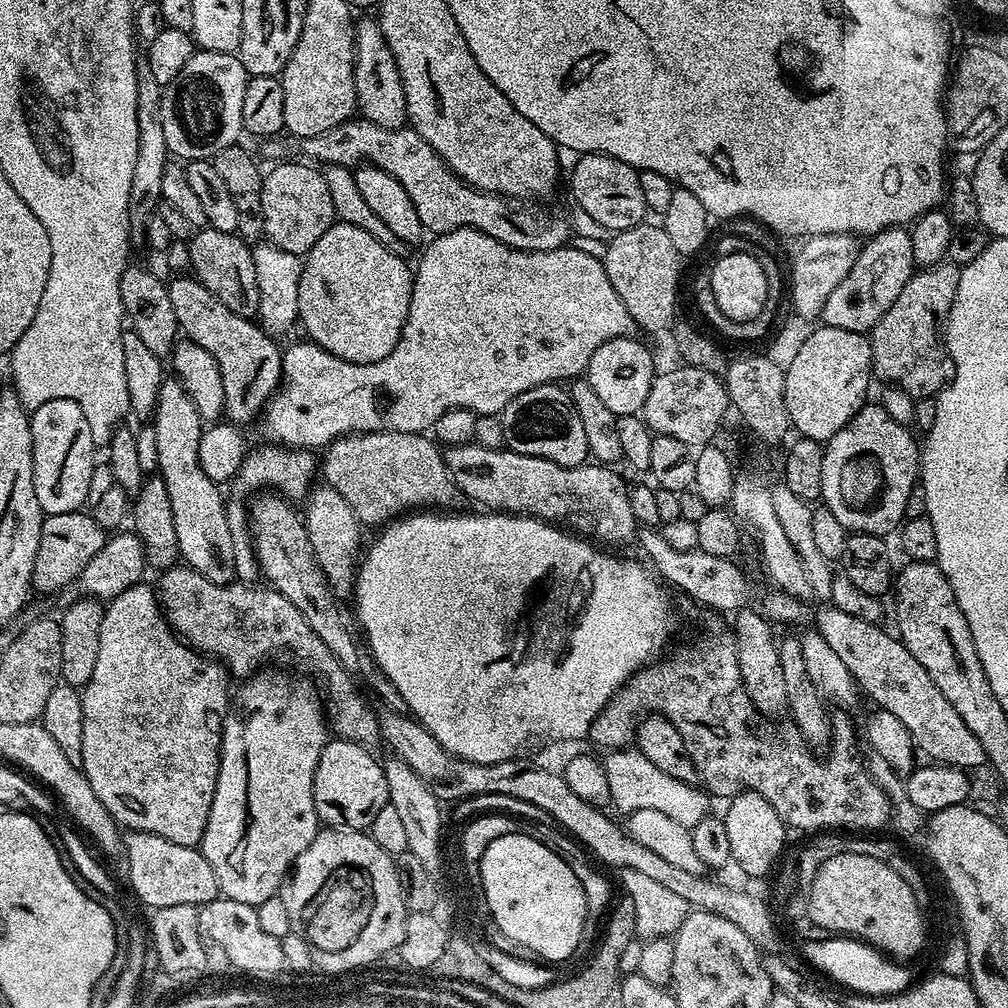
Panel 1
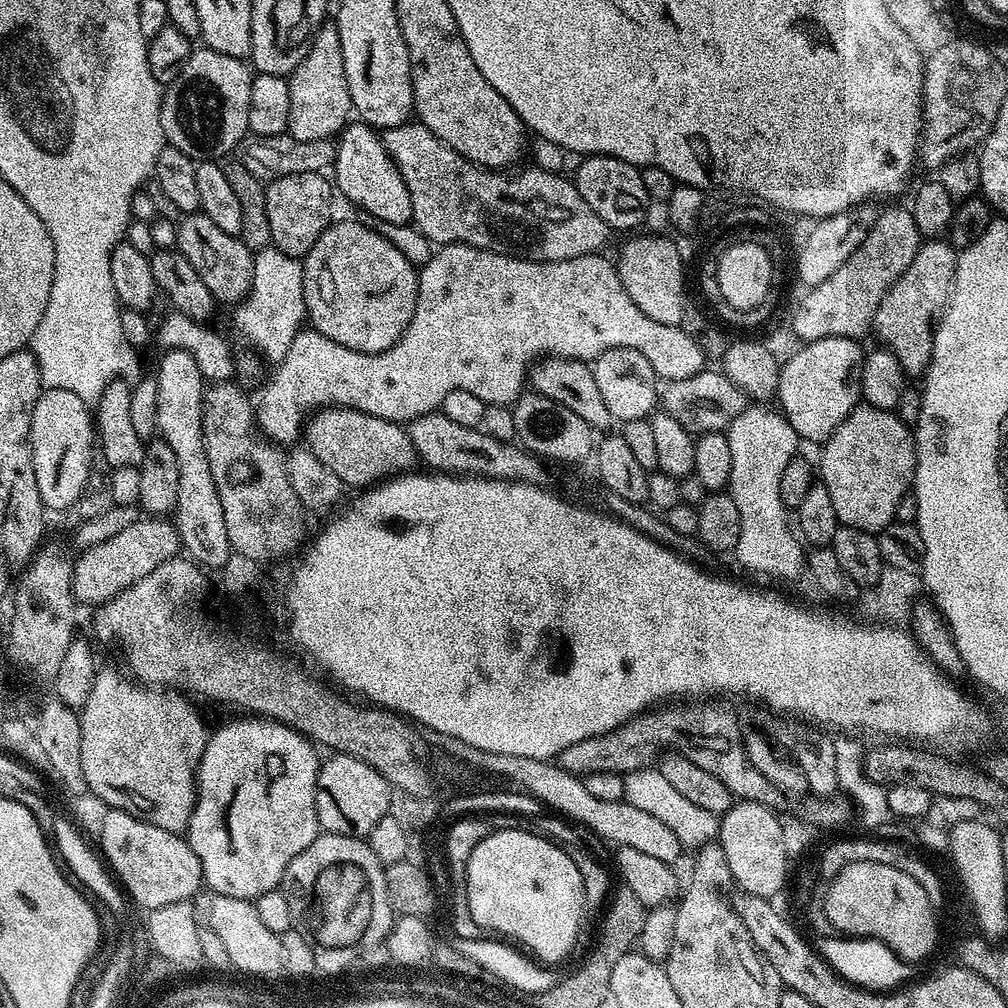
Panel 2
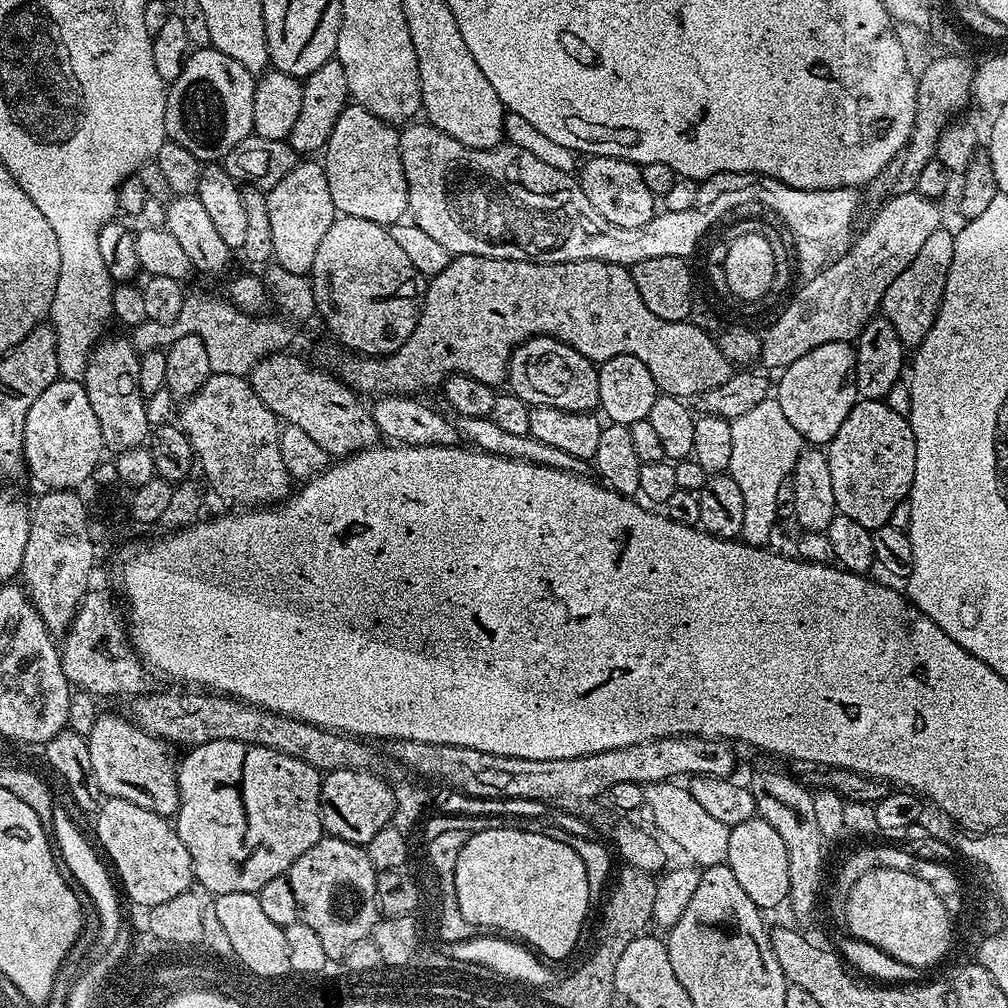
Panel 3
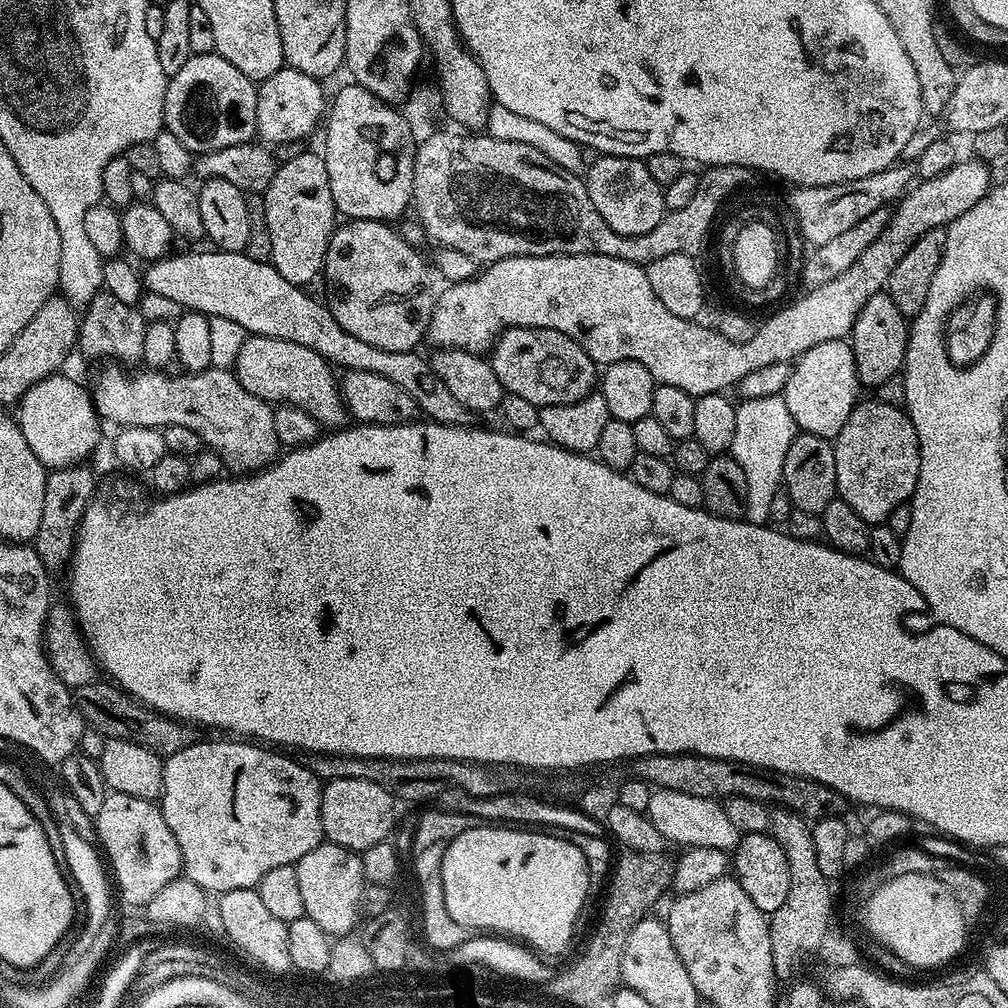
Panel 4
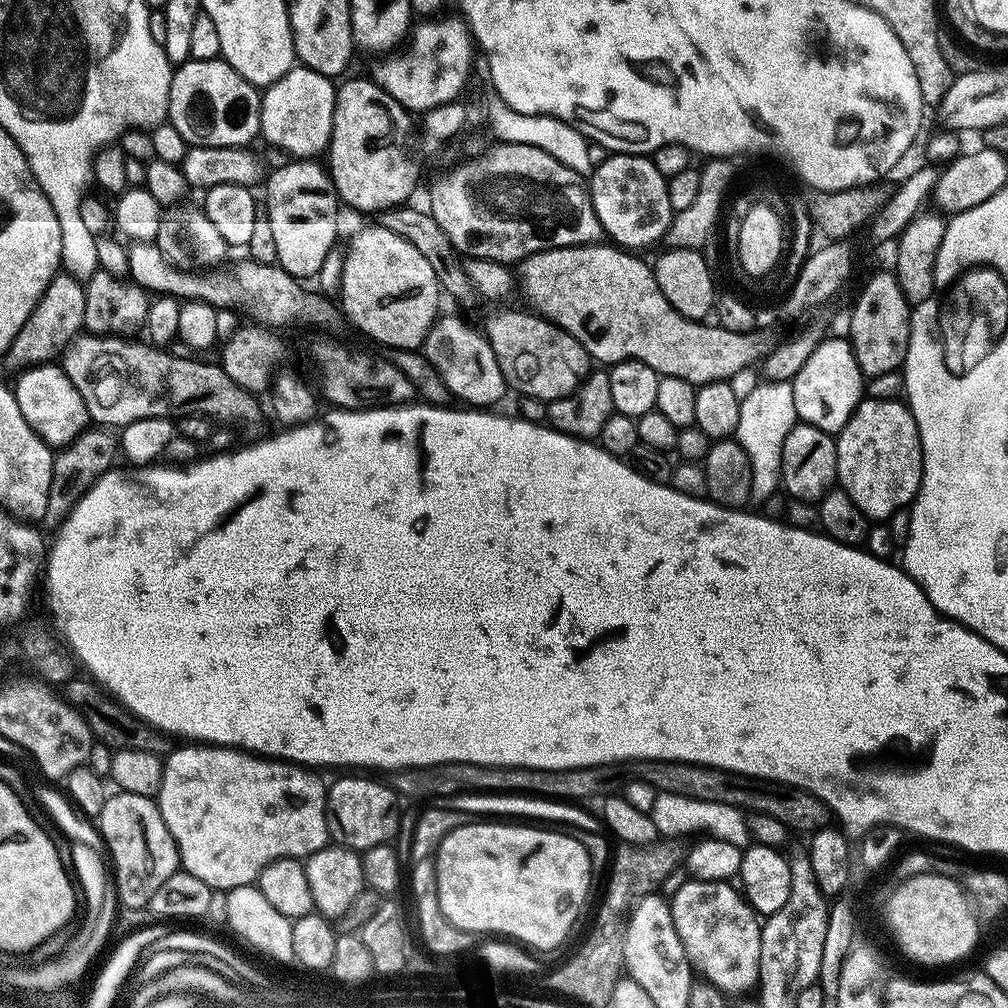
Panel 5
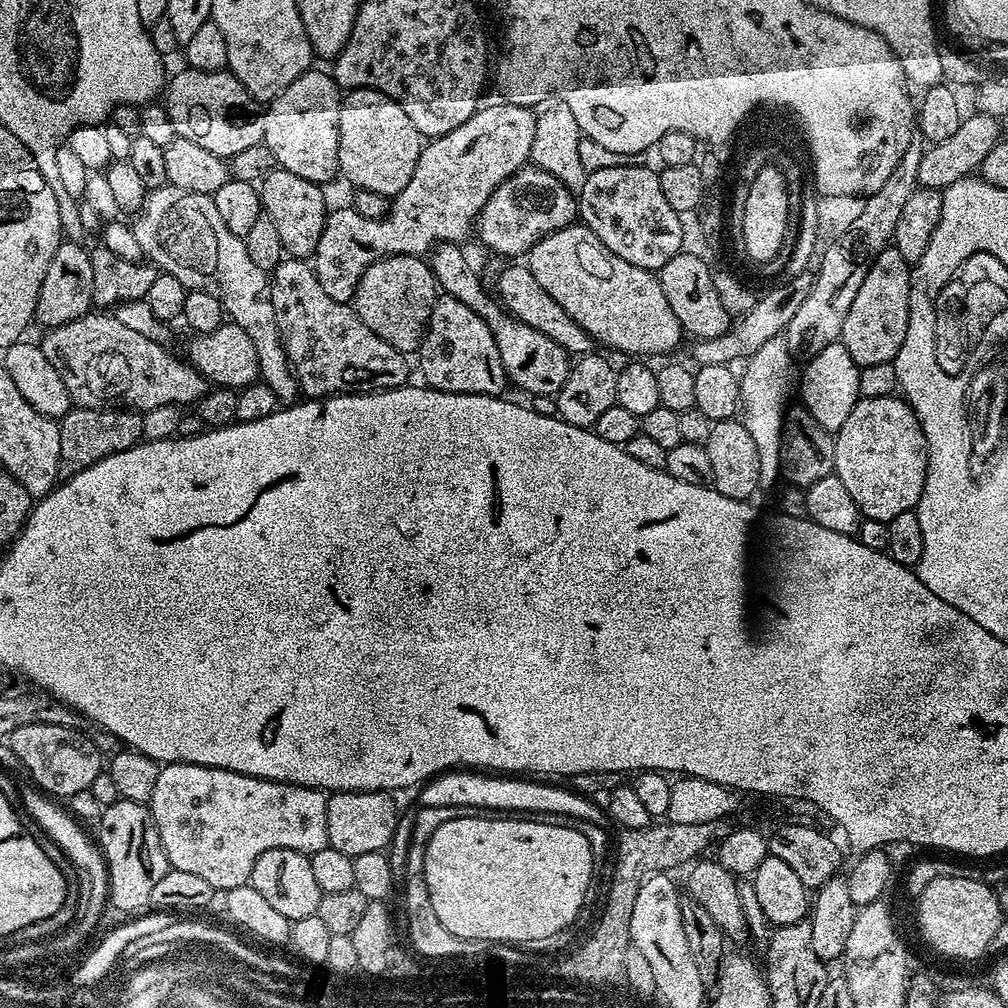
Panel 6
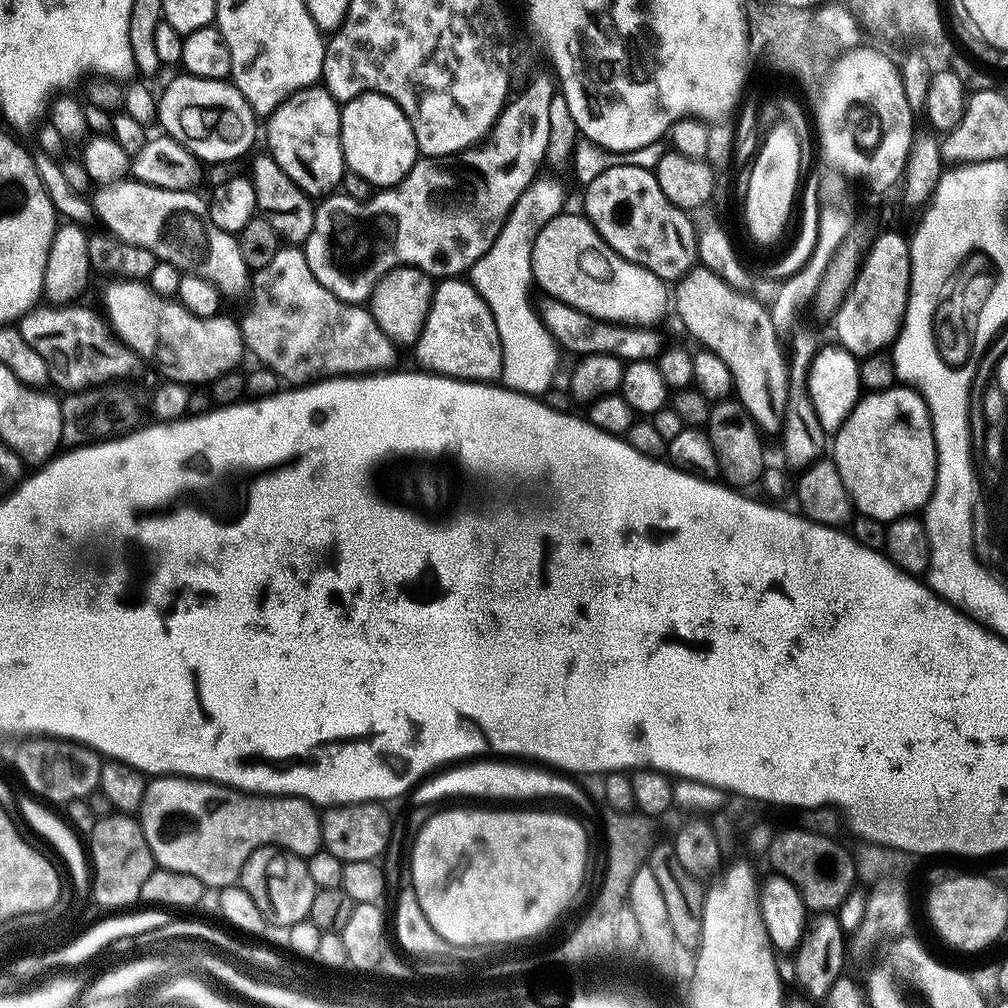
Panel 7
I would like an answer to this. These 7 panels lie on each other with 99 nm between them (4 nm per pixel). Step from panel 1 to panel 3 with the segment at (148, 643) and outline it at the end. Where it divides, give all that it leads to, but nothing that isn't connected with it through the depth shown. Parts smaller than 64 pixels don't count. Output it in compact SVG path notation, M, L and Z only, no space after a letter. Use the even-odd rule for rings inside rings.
M112 712L106 713L105 716L104 713L97 715L96 721L93 724L93 729L90 730L86 739L90 752L90 766L92 767L91 777L96 780L97 786L105 797L113 796L114 798L126 798L126 802L134 802L134 806L142 806L142 810L150 810L159 816L166 816L169 818L175 817L176 809L180 807L180 791L178 790L178 782L176 781L178 756L175 756L175 754L172 753L175 752L173 745L167 744L165 740L158 739L157 736L146 734L142 729L136 727L136 725L128 719L127 715L120 714L120 716L115 716Z

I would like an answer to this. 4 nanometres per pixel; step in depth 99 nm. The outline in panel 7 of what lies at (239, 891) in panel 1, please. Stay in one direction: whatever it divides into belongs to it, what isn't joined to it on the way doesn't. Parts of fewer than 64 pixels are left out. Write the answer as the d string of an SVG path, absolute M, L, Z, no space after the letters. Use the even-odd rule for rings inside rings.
M157 776L149 779L144 801L138 813L142 834L146 834L146 842L150 846L152 857L156 859L159 867L174 870L178 874L194 874L194 878L198 878L198 882L202 882L205 888L219 889L233 887L239 881L240 871L246 862L246 858L250 858L250 854L254 850L258 850L267 844L275 844L277 848L284 848L288 852L293 852L305 858L321 851L320 818L321 813L313 805L297 796L258 796L251 792L239 792L236 788L228 788L225 784L215 784L209 780L190 780L187 776Z

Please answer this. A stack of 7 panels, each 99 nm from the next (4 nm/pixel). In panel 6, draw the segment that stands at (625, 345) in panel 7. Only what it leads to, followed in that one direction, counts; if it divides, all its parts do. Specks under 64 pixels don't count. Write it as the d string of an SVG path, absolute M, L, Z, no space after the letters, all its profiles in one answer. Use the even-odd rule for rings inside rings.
M527 263L509 264L512 265L502 269L500 277L496 280L495 295L502 303L504 311L526 326L538 330L538 334L546 334L546 338L554 338L554 342L558 342L558 346L562 346L570 354L591 353L594 348L592 336L586 334L586 330L582 330L582 326L578 326L578 322L574 322L574 318L570 318L570 314L566 314L566 310L562 310L562 306L558 306L558 302L550 298L550 294L546 294L546 290L542 290L542 286L538 286L538 278L534 278Z

